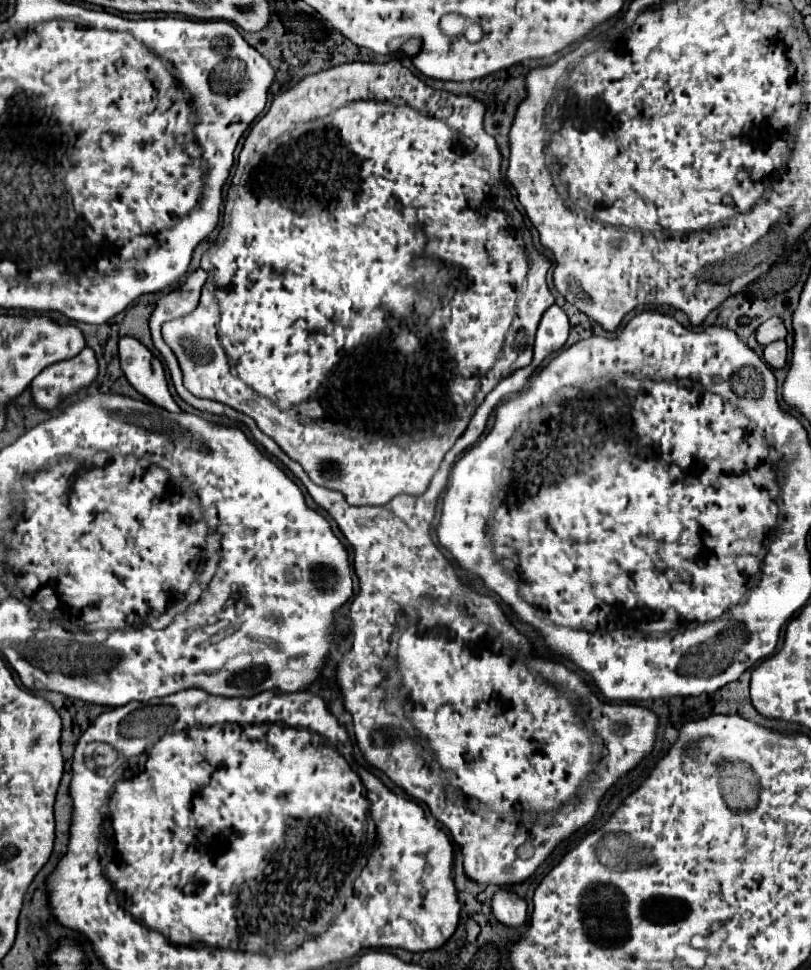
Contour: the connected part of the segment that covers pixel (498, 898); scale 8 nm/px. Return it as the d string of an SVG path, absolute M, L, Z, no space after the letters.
M497 890L493 896L493 914L505 926L523 926L527 918L527 904L511 890Z

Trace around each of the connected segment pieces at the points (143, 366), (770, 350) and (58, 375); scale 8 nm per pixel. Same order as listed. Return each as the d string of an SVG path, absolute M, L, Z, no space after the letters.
M125 336L119 340L119 360L121 370L127 380L141 392L149 402L163 406L169 412L179 412L175 404L161 362L135 338Z
M777 340L765 346L765 362L771 368L783 368L787 362L787 344L785 340Z
M83 348L79 356L71 360L61 360L47 366L33 382L31 392L33 400L39 408L55 408L59 398L71 394L87 384L91 384L97 376L97 358L91 348Z

